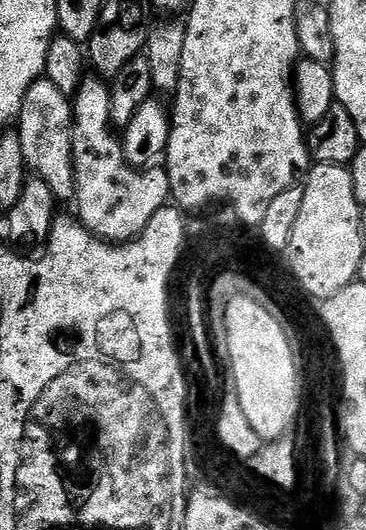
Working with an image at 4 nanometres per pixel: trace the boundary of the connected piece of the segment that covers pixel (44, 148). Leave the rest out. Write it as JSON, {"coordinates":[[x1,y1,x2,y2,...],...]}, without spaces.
{"coordinates":[[46,78,36,79,23,98,22,109,16,122,16,130,22,146,23,159,29,170,48,185,59,202,71,202,75,198,76,183,73,180,73,117,72,101]]}

